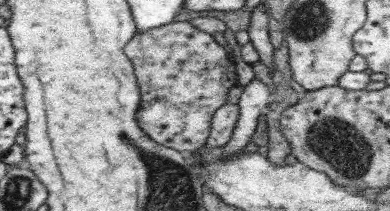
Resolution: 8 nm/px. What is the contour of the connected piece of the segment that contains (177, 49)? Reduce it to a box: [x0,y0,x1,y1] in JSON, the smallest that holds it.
[123,22,238,155]

